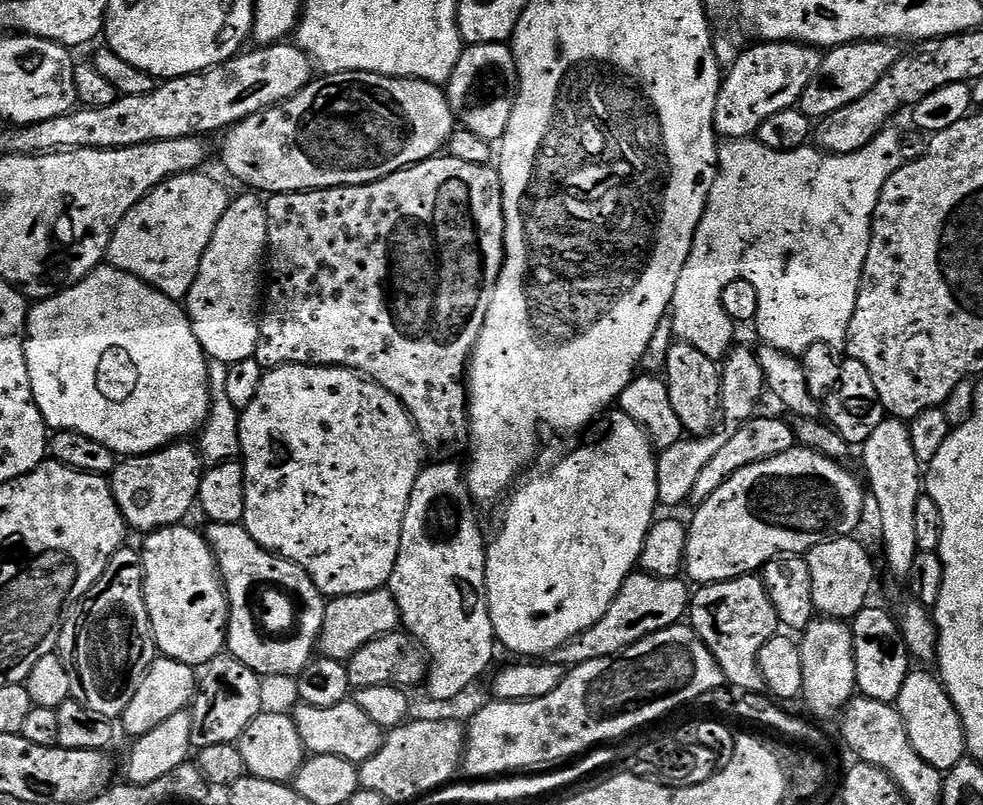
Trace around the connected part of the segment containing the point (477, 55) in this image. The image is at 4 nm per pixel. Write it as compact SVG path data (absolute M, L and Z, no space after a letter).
M507 43L474 44L461 51L458 66L454 66L454 74L447 82L446 95L450 110L456 116L456 122L460 128L478 134L478 138L483 140L496 142L503 137L506 126L510 126L510 114L516 105L516 94L519 87L520 79L516 69L516 59Z

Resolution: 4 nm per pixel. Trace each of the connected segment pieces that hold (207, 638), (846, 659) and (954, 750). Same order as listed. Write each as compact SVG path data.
M181 522L173 528L159 528L156 532L147 533L143 537L144 548L142 555L144 557L144 601L148 617L152 623L152 637L156 639L156 647L160 656L168 656L171 660L177 660L183 664L199 666L210 662L210 658L221 655L225 651L228 638L228 595L224 592L224 585L220 578L220 569L216 566L216 555L213 554L203 531L195 532L192 528L187 528L187 523Z
M813 618L798 640L802 654L802 700L808 703L811 715L817 721L825 722L844 711L849 700L857 695L856 663L852 629L843 620Z
M909 671L906 682L902 682L902 694L898 694L895 705L902 714L902 722L906 722L906 734L918 758L922 758L922 762L934 766L942 774L947 774L966 756L962 718L939 675L932 673L931 676L928 673L931 671L920 671L924 672Z

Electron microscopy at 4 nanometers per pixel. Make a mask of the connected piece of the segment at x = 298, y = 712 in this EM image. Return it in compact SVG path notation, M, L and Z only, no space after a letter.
M301 702L290 715L294 726L298 726L298 738L302 738L305 749L314 756L346 758L351 764L359 766L384 745L385 729L377 726L364 711L358 710L354 702L338 706L310 706Z

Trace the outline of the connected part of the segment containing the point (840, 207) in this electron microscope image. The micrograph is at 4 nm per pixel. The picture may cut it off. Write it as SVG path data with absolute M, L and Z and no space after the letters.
M885 126L869 144L862 146L862 150L851 152L845 156L836 156L833 152L826 152L815 146L805 146L798 150L783 152L782 150L770 150L766 146L762 146L762 142L755 138L725 139L718 148L718 167L714 186L710 186L710 194L706 202L706 210L702 214L702 222L698 222L698 230L692 239L690 258L686 258L684 272L678 278L676 299L670 309L671 315L673 317L676 315L676 321L672 324L672 332L676 336L673 337L681 344L694 346L694 350L702 350L702 354L706 354L711 360L723 361L726 355L726 347L724 348L726 317L722 310L722 290L731 280L745 280L754 286L754 290L758 290L758 314L754 321L754 329L756 328L757 334L765 340L763 343L767 347L777 348L779 352L793 358L800 358L816 344L847 345L850 318L854 318L854 306L858 302L866 254L870 250L874 210L880 201L882 186L886 186L886 182L890 182L892 175L900 169L901 164L906 160L904 144L900 141L900 132L892 127Z

